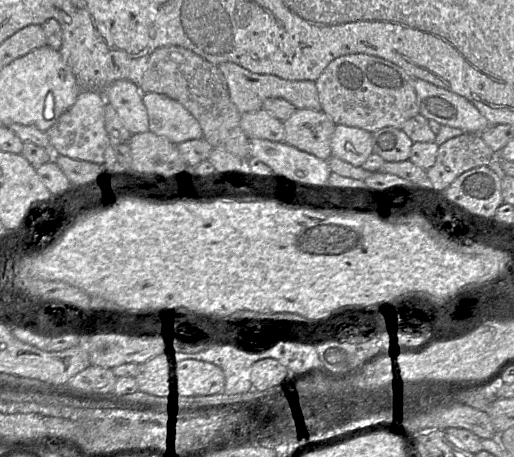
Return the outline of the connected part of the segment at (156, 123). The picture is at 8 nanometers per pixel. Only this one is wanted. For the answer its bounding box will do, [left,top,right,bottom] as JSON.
[143,93,203,144]

